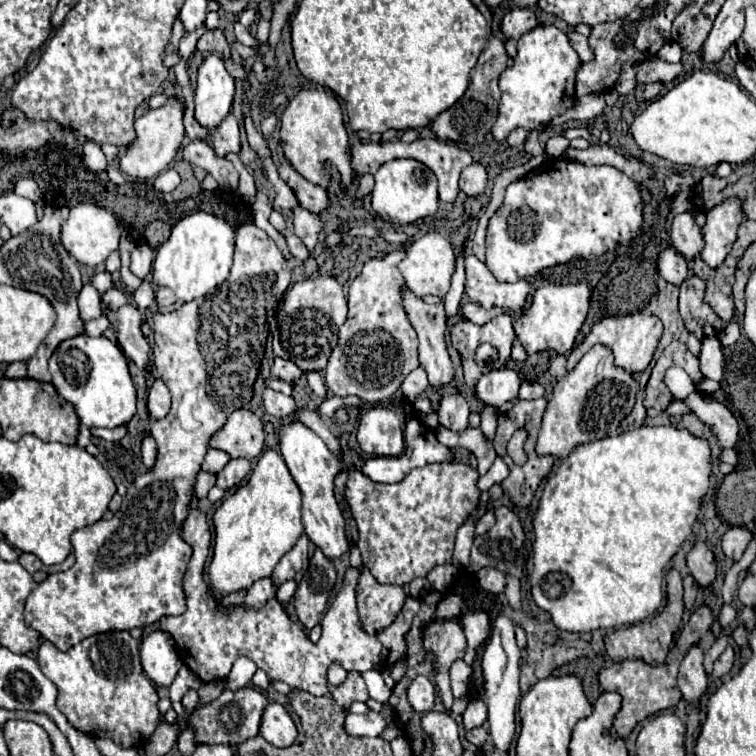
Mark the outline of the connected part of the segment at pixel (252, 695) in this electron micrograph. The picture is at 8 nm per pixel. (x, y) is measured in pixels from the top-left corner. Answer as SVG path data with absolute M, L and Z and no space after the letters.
M245 686L239 690L223 690L223 694L213 700L211 704L195 710L189 718L189 724L195 728L195 742L197 744L241 744L243 740L249 740L259 734L261 726L261 714L267 706L267 698L257 688Z

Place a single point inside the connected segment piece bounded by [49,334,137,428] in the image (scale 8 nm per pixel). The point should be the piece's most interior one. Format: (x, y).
(108, 399)

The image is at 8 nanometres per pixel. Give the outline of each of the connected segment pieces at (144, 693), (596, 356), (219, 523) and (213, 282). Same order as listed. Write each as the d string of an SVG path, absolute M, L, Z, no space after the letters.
M105 632L97 636L89 636L81 640L81 644L61 652L51 642L43 640L37 652L37 662L41 672L57 686L57 708L67 716L69 724L89 736L111 738L115 744L125 748L141 748L155 732L157 724L161 722L161 714L157 708L159 696L153 682L143 672L139 660L139 640L135 640L129 632Z
M597 344L563 380L555 384L543 416L535 452L539 456L565 458L575 446L601 440L609 436L609 432L617 432L621 420L633 410L635 394L637 382L633 380L633 376L623 372L621 368L615 368L611 352Z
M267 450L255 464L249 480L241 484L215 510L215 548L209 564L209 580L221 596L247 590L259 578L271 576L277 562L289 552L303 534L301 492L285 466L285 460Z
M207 212L185 216L173 226L169 240L157 248L157 256L153 260L153 284L171 288L181 302L207 296L229 276L233 262L233 242L235 232L223 218Z

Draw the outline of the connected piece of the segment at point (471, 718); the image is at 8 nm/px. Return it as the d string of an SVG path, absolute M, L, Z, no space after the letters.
M471 700L467 704L467 710L463 712L463 726L465 730L469 728L475 728L475 726L481 726L487 718L487 708L481 700Z

